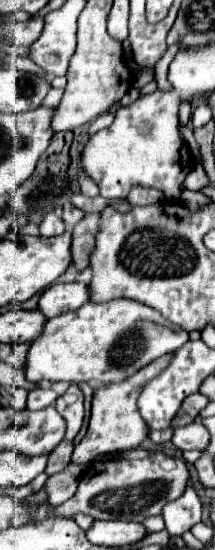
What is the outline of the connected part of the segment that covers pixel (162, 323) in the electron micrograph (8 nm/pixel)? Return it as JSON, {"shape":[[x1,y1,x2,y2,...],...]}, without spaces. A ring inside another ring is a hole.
{"shape":[[117,298,105,304,87,302,81,310,61,314,45,324,41,338,37,338,27,352,25,376,31,382,121,382,155,358,179,350,185,342,187,332,183,328,173,326,157,314,157,310,137,300]]}

